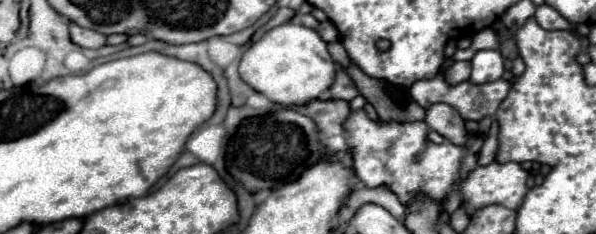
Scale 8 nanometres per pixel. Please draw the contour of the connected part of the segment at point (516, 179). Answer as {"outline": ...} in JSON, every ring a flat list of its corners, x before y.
{"outline":[[490,163,476,167,466,181,460,183,462,199,468,203,468,215,486,205,504,205,520,209,526,197,528,173,518,163]]}

